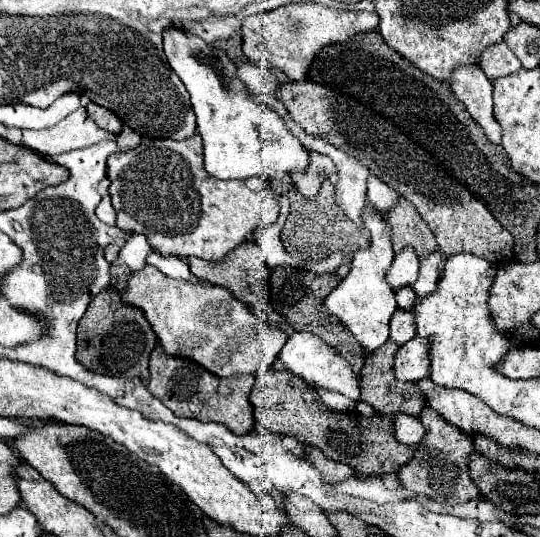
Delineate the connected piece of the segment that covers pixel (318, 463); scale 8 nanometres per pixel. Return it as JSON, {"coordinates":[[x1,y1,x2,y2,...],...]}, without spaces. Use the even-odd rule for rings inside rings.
{"coordinates":[[305,445,305,461,309,461,315,469,321,471,323,475,323,481,327,483,339,483,339,481,345,481,347,477,355,475,355,471,349,467,349,465,343,465,343,463,337,463,337,461,331,461,327,457,323,457,323,453,315,447,309,447]]}

